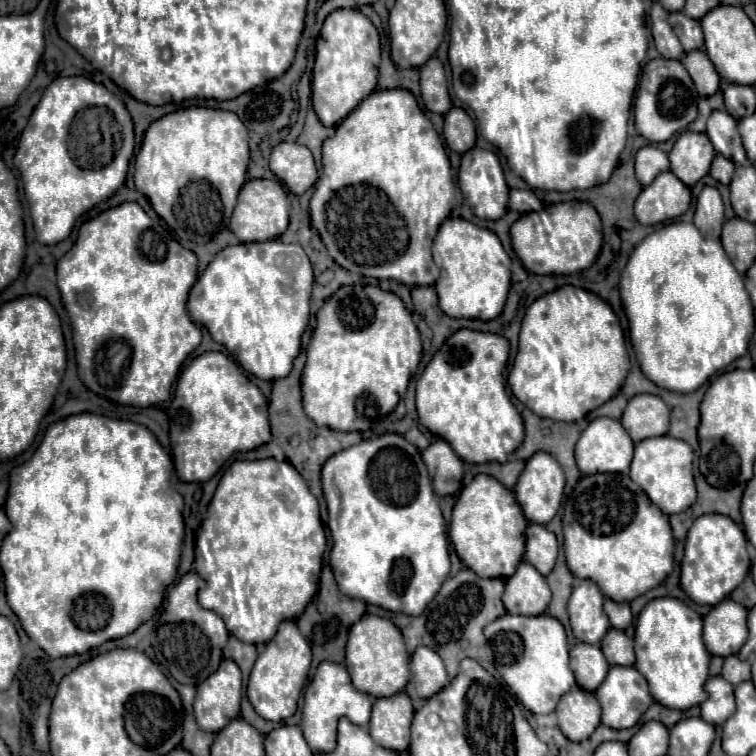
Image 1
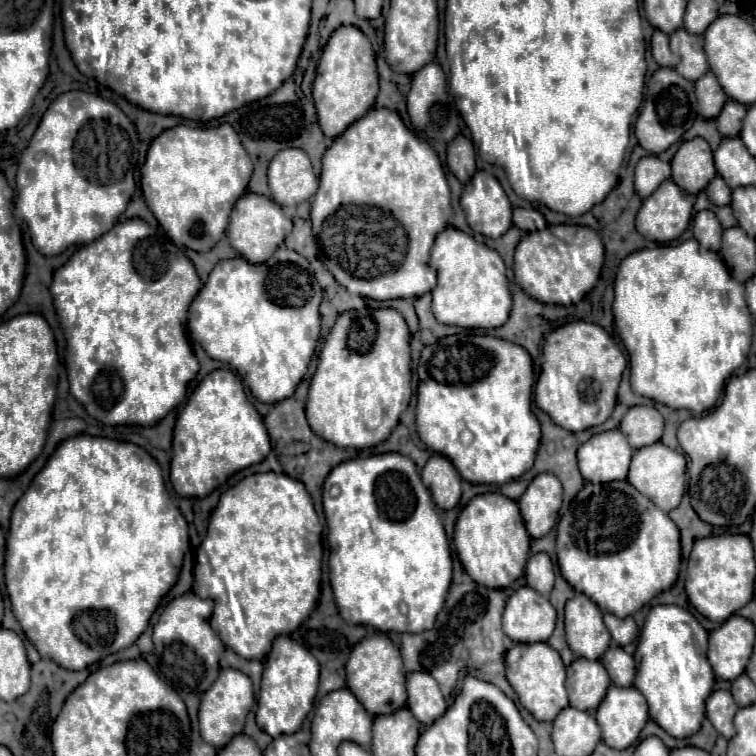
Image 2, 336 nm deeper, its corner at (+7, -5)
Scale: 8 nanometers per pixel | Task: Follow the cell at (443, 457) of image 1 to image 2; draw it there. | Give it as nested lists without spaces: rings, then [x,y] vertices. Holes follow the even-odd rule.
[[[432,455],[422,469],[422,481],[430,489],[432,499],[436,501],[438,509],[448,511],[454,509],[460,501],[460,487],[462,477],[454,469],[452,461],[444,455]]]

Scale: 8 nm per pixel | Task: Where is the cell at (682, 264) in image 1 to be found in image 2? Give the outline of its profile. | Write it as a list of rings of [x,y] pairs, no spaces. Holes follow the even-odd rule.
[[[688,239],[678,245],[660,245],[654,249],[642,249],[642,251],[630,253],[620,263],[620,269],[614,279],[614,317],[616,317],[614,319],[615,333],[629,353],[632,391],[638,395],[644,395],[648,399],[654,399],[658,403],[664,403],[672,409],[688,409],[694,413],[702,413],[702,411],[708,411],[710,407],[714,407],[714,403],[718,401],[718,395],[724,389],[726,379],[746,361],[748,351],[750,351],[750,343],[752,343],[752,315],[750,315],[748,305],[744,301],[744,285],[734,281],[734,277],[730,277],[730,271],[726,269],[726,263],[722,261],[720,253],[702,251],[698,241],[694,241],[694,239]]]

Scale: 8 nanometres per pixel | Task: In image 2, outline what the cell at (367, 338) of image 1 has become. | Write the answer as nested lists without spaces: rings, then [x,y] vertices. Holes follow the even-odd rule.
[[[396,309],[342,313],[320,351],[318,369],[310,381],[308,423],[318,437],[338,447],[376,447],[390,437],[402,409],[408,407],[410,381],[410,331],[404,317]]]

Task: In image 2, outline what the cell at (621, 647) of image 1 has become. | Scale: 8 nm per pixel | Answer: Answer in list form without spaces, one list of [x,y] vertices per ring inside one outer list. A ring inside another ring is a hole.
[[[612,645],[604,657],[600,659],[602,665],[606,667],[606,671],[610,673],[610,679],[614,685],[622,685],[622,687],[630,687],[634,681],[634,673],[636,673],[636,665],[634,665],[634,657],[628,655],[622,647]]]

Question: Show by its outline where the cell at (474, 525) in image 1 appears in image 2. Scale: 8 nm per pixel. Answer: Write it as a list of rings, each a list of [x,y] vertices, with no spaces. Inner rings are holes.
[[[502,493],[476,495],[458,515],[454,529],[454,547],[466,573],[490,589],[510,587],[522,573],[530,553],[530,535],[526,533],[518,503]]]

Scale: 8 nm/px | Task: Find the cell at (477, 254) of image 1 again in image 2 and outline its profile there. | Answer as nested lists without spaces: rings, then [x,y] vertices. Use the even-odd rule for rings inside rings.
[[[446,227],[434,241],[430,267],[438,273],[438,285],[432,291],[432,311],[438,323],[464,329],[494,329],[508,321],[512,295],[504,273],[504,261],[496,251],[478,243],[464,231]]]

